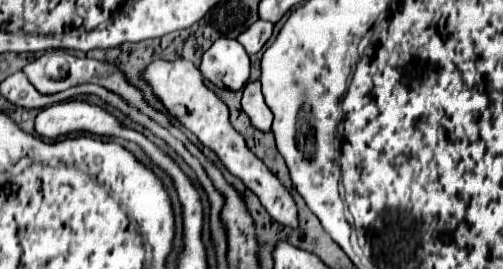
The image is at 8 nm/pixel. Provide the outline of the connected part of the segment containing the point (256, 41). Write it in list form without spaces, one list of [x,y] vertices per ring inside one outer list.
[[[256,21],[254,25],[250,25],[250,29],[246,29],[244,33],[238,35],[238,41],[242,43],[242,47],[246,49],[248,55],[258,53],[266,45],[266,41],[270,39],[272,29],[274,29],[272,23],[268,23],[268,21]]]

